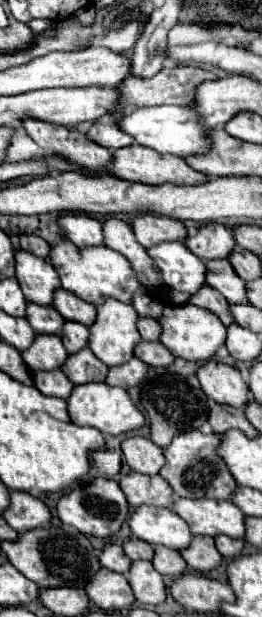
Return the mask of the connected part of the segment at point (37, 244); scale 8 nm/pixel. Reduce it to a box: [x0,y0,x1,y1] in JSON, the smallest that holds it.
[20,233,48,259]

